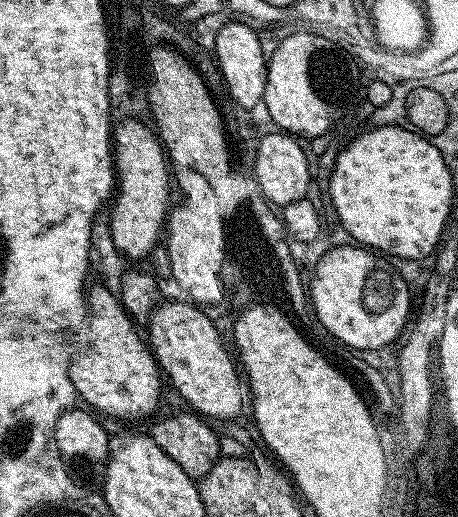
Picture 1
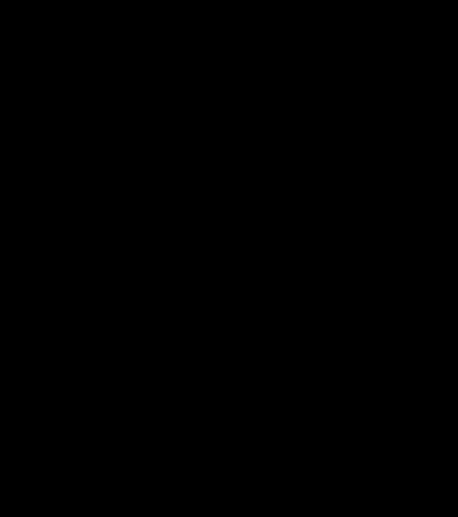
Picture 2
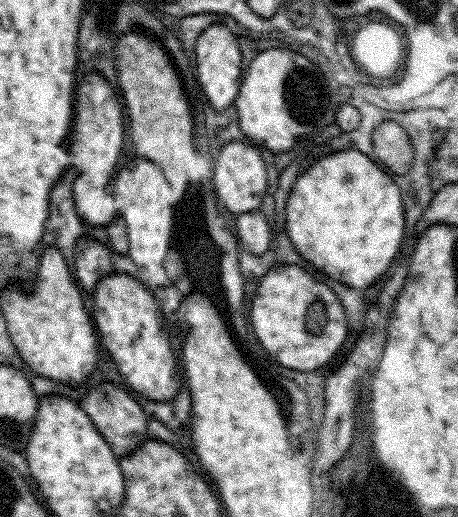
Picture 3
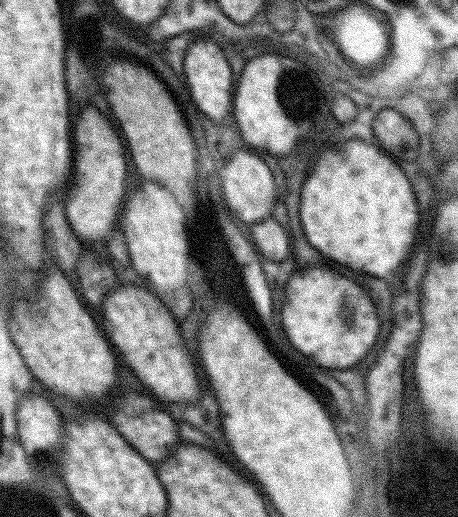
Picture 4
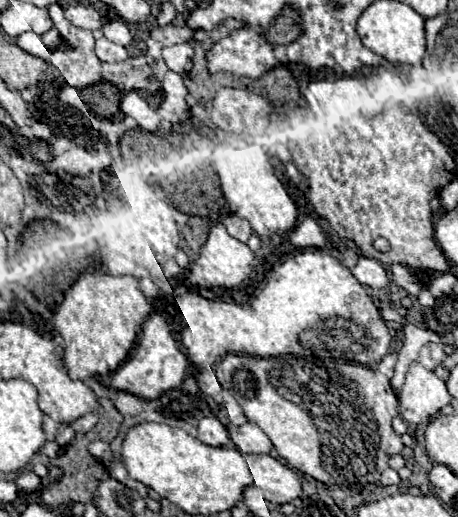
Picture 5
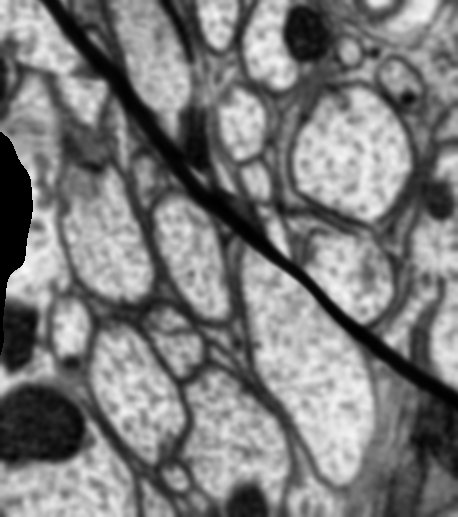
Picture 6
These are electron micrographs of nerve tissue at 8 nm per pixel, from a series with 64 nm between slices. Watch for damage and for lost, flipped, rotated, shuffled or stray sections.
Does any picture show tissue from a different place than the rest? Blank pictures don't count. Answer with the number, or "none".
5

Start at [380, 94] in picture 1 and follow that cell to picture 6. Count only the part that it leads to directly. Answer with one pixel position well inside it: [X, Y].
[350, 53]

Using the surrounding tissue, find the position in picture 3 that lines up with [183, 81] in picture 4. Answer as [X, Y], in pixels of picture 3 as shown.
[192, 58]

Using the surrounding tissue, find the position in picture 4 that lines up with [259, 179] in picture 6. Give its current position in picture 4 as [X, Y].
[272, 234]

